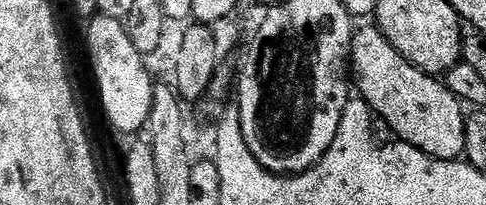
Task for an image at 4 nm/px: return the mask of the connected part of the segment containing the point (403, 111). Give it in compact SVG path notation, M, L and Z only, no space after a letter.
M378 25L360 26L363 27L360 30L358 27L351 36L349 63L358 97L365 99L372 111L387 121L398 141L408 142L413 148L441 160L462 159L467 123L464 103L455 98L438 77L426 74L401 56L401 52L397 52L397 48L393 48L379 31Z

